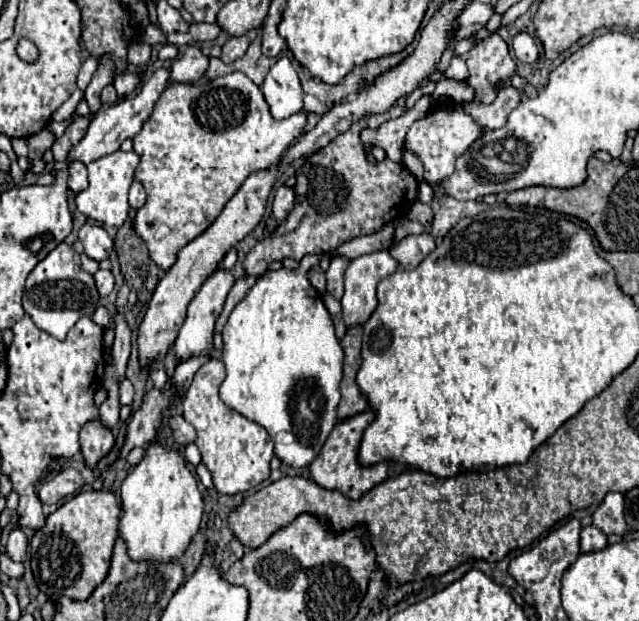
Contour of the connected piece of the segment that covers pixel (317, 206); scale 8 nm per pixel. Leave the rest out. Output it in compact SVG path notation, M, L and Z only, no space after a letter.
M360 119L346 133L338 135L334 141L330 141L326 147L316 151L312 157L306 157L298 165L298 173L296 173L298 181L294 187L296 189L296 205L290 211L290 215L274 229L274 233L266 235L248 253L248 257L244 261L244 269L248 275L262 275L262 273L266 273L266 269L272 261L282 261L284 257L292 257L292 259L300 261L308 253L334 251L342 243L346 243L354 237L370 235L370 233L378 231L382 225L386 225L394 219L406 217L412 203L416 201L418 181L414 179L414 175L406 167L402 167L400 163L394 163L390 159L380 161L376 165L368 163L366 161L366 145L360 141L360 131L364 127L366 127L366 119Z

